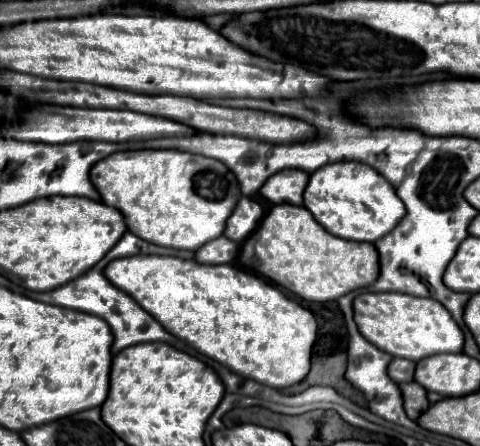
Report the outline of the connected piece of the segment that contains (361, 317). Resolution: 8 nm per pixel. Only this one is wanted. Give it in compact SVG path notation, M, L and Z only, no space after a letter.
M364 292L354 300L354 318L368 342L390 356L408 358L412 362L442 352L462 352L464 334L452 314L434 298L418 298L396 292Z

